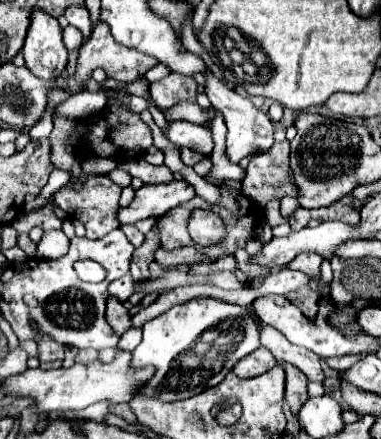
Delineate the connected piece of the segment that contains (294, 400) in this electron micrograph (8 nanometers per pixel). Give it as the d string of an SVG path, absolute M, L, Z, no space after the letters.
M284 364L286 368L286 402L290 406L290 412L294 418L298 418L298 412L302 404L308 400L308 380L302 376L302 372L290 364Z

